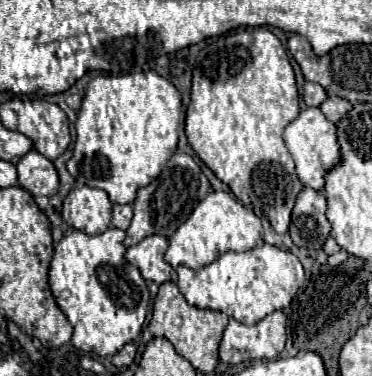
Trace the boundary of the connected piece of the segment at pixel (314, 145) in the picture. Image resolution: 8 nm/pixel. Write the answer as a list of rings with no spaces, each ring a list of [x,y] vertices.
[[[308,107],[300,111],[300,115],[286,127],[284,143],[296,163],[296,173],[306,187],[316,191],[324,189],[324,175],[328,169],[340,163],[340,145],[336,139],[336,125],[324,117],[324,113],[316,107]]]

